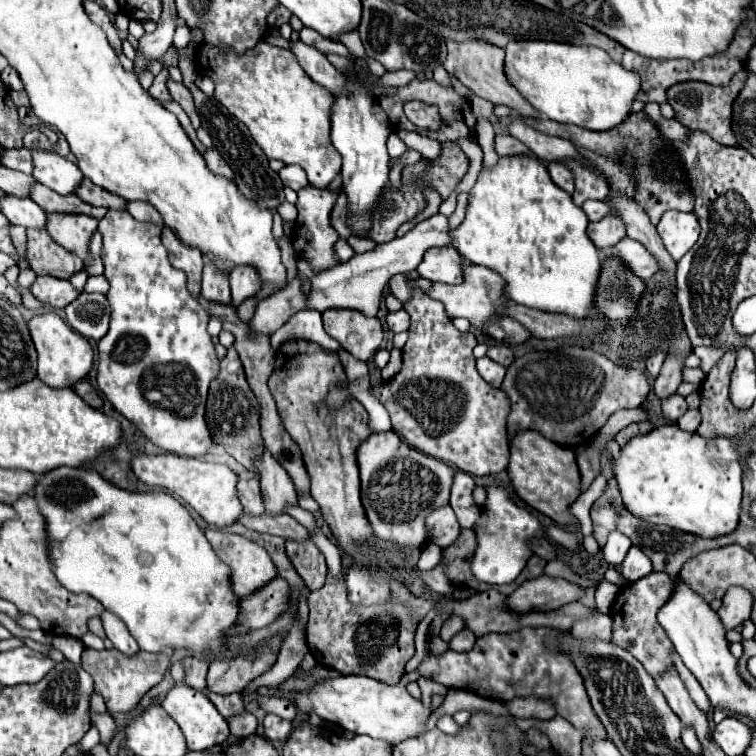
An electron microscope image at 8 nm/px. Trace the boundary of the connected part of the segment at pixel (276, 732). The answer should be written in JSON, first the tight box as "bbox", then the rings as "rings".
{"bbox":[263,715,291,741],"rings":[[[267,715],[263,727],[265,727],[265,737],[269,737],[271,741],[285,741],[287,735],[291,733],[291,723],[279,719],[277,715]]]}

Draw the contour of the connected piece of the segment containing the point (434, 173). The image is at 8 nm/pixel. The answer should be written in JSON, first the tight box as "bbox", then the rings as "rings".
{"bbox":[429,141,469,199],"rings":[[[445,141],[441,143],[441,155],[429,163],[429,185],[433,185],[441,199],[447,199],[467,173],[467,167],[469,159],[459,149],[459,145]]]}

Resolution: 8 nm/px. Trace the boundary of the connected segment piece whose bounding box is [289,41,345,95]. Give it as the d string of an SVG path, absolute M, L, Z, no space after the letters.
M291 41L291 47L289 47L289 49L291 49L291 53L295 55L295 59L299 61L299 65L305 69L305 73L307 73L315 83L327 87L333 95L337 95L337 93L341 91L345 79L343 79L343 75L327 61L327 57L325 57L321 51L305 45L303 41Z

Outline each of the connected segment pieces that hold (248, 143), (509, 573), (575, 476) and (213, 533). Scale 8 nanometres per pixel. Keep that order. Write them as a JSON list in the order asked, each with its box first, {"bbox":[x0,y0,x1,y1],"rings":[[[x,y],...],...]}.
[{"bbox":[179,57,285,209],"rings":[[[179,57],[179,71],[183,73],[183,83],[187,85],[187,89],[191,89],[193,99],[195,99],[195,107],[197,113],[201,117],[201,127],[213,137],[213,145],[219,149],[219,153],[225,157],[225,161],[229,161],[235,179],[237,179],[237,187],[239,191],[247,197],[259,203],[259,207],[267,207],[267,209],[275,209],[279,203],[285,201],[283,195],[283,183],[279,179],[279,175],[269,167],[269,159],[265,157],[265,153],[261,151],[261,147],[253,141],[249,129],[237,121],[221,103],[217,103],[215,99],[207,97],[197,85],[195,85],[195,63],[191,61],[191,57]]]},{"bbox":[471,485,547,585],"rings":[[[487,485],[485,491],[487,491],[487,501],[481,507],[481,517],[473,529],[477,535],[477,547],[471,561],[471,573],[483,583],[503,585],[515,581],[515,577],[523,571],[529,557],[533,555],[527,541],[543,539],[547,535],[539,519],[531,511],[517,507],[503,487]]]},{"bbox":[507,431,581,525],"rings":[[[521,431],[511,441],[511,463],[507,471],[517,495],[527,505],[551,517],[557,525],[577,525],[577,519],[569,513],[569,507],[581,495],[581,473],[573,449],[565,449],[537,431]]]},{"bbox":[205,529,277,597],"rings":[[[209,529],[205,535],[219,559],[231,567],[233,591],[237,595],[247,597],[277,577],[277,567],[273,567],[269,553],[255,541],[217,529]]]}]

